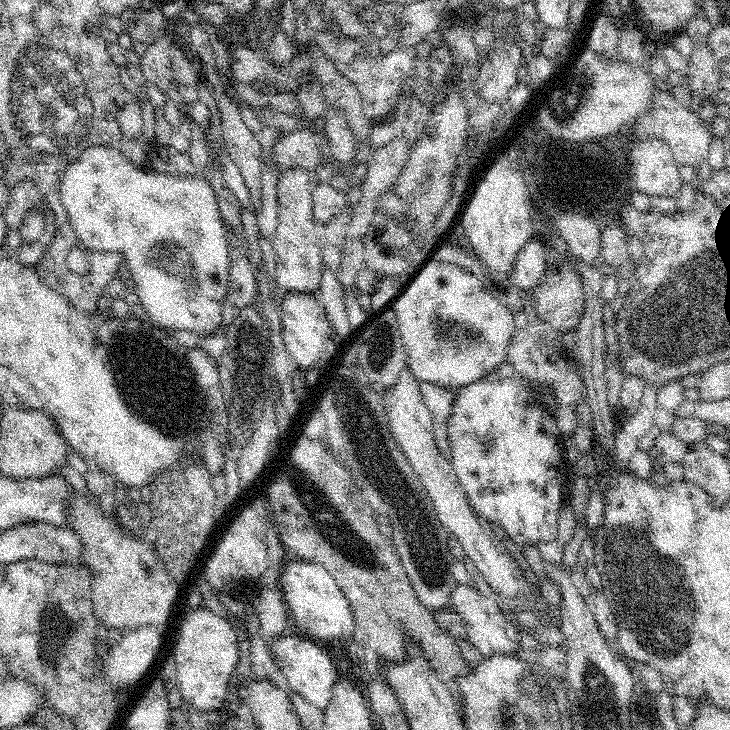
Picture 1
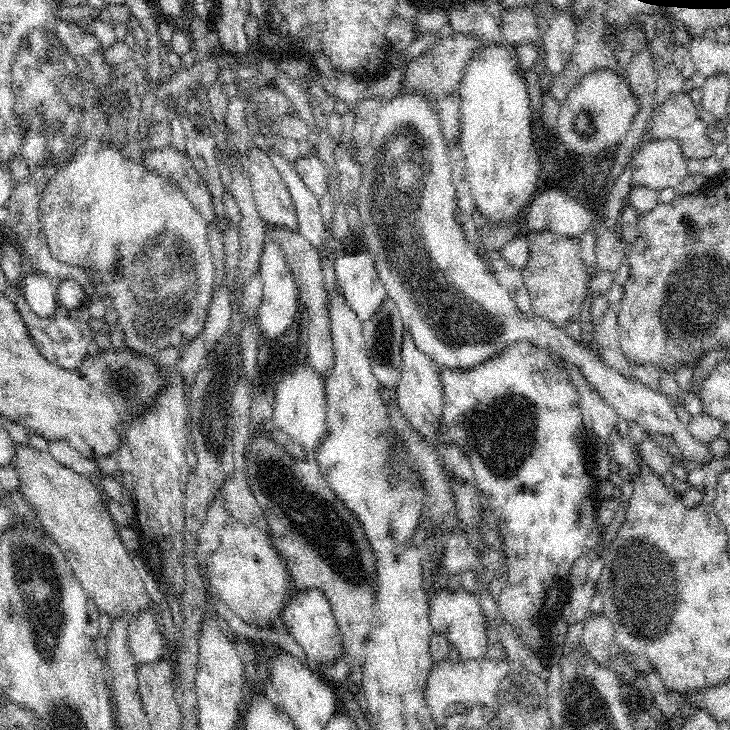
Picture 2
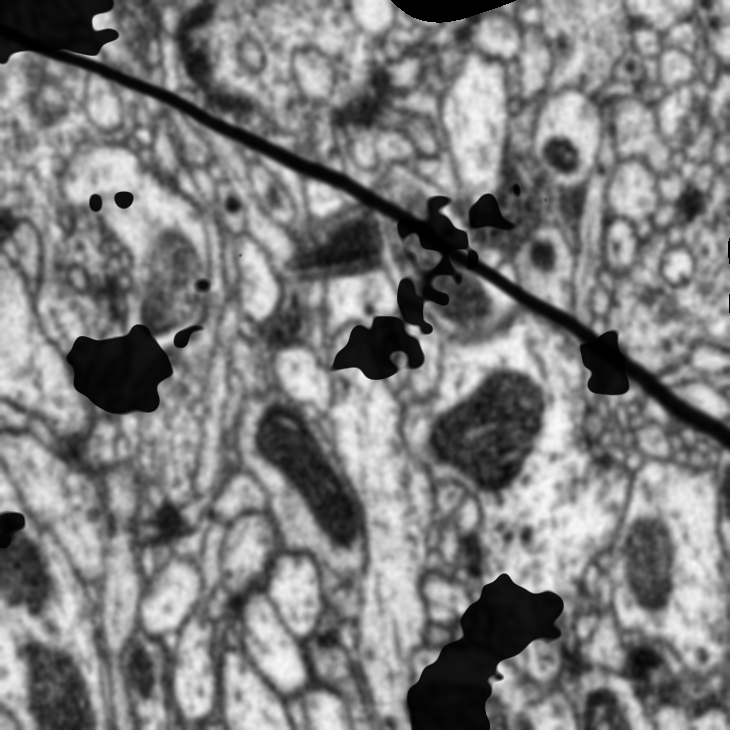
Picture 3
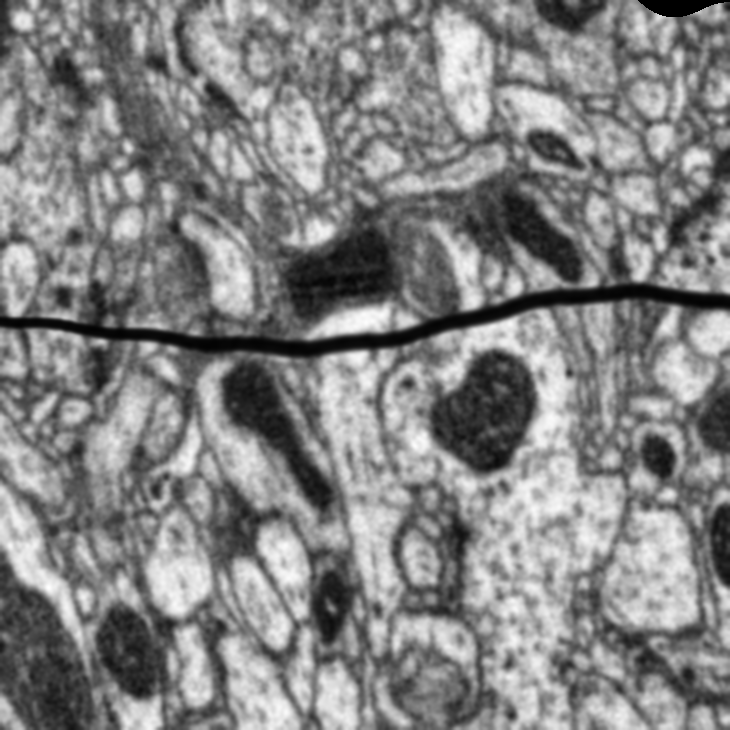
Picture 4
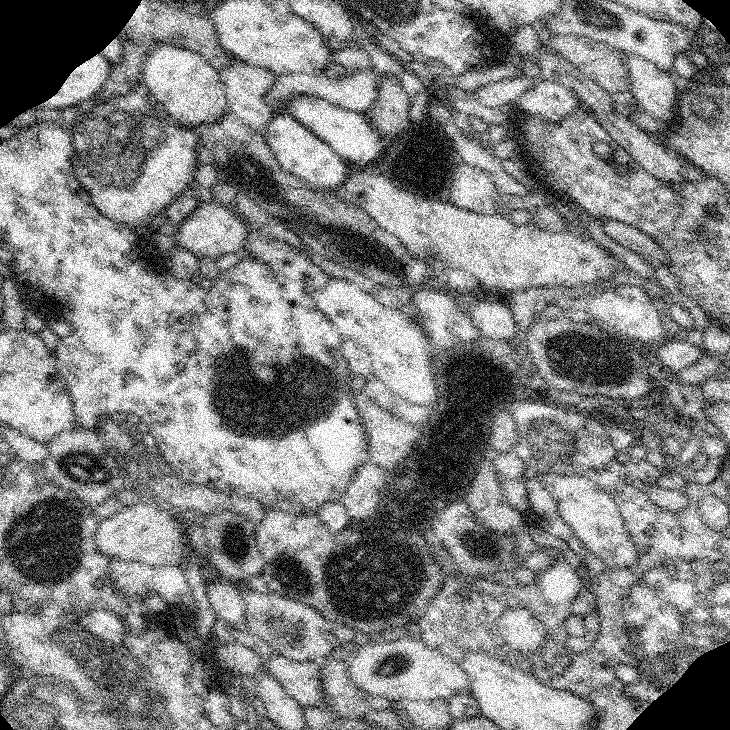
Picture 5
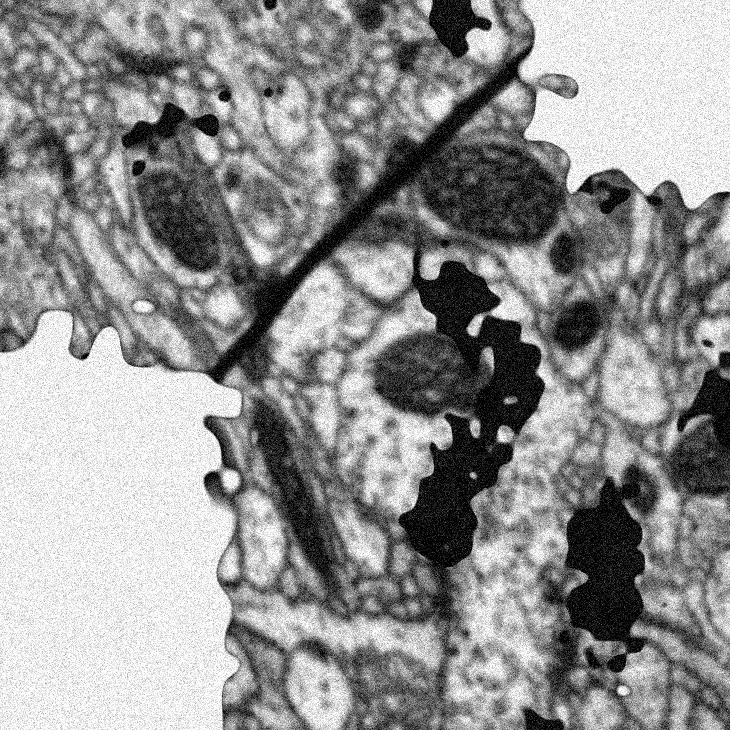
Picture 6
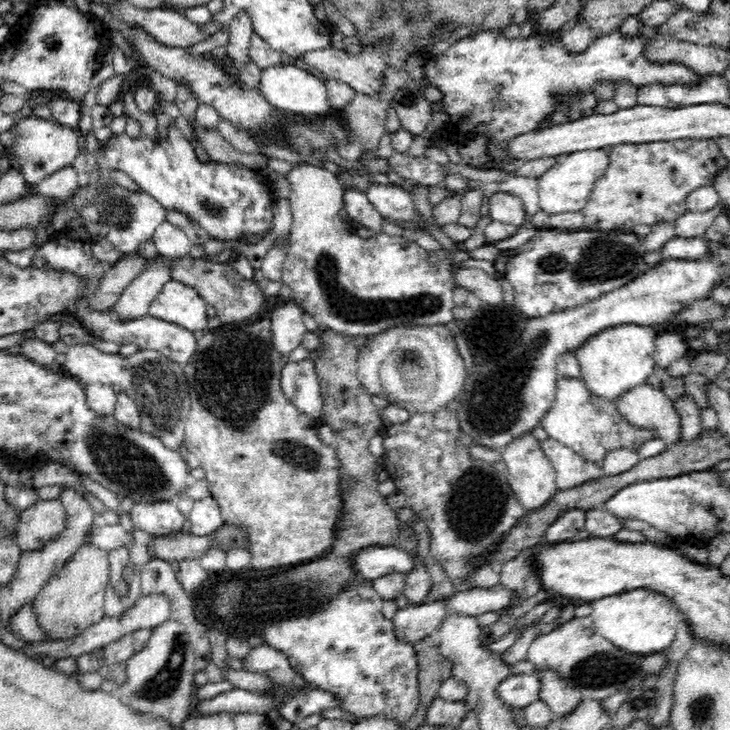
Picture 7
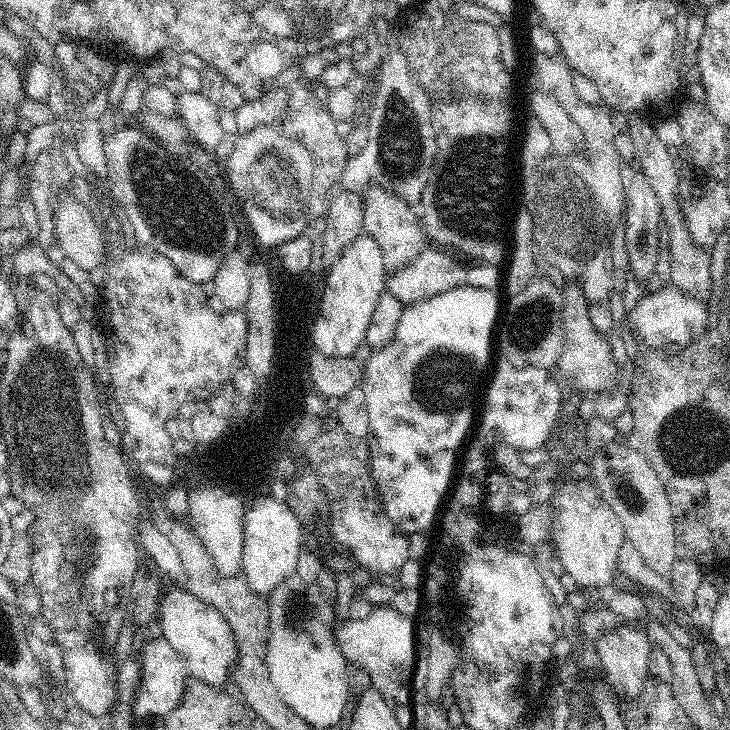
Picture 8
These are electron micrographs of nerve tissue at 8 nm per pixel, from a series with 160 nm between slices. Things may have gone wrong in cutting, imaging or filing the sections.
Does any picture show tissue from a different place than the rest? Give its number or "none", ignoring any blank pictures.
7

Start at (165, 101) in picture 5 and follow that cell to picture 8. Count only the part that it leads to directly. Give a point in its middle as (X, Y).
(309, 672)

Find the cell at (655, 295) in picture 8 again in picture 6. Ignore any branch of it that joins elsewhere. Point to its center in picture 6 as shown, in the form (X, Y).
(719, 342)

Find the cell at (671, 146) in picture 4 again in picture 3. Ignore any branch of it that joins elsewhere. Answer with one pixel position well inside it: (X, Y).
(673, 111)

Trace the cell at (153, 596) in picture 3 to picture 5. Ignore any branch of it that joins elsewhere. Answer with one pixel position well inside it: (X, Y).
(356, 91)

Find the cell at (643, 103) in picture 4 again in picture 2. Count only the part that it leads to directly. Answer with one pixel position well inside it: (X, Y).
(710, 57)

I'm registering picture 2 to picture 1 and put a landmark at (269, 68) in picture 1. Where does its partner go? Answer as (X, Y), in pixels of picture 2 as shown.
(252, 15)

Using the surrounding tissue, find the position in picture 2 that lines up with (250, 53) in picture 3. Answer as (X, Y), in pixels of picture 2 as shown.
(249, 18)

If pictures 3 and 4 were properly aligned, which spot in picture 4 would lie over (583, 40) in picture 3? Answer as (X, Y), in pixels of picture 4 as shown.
(576, 51)

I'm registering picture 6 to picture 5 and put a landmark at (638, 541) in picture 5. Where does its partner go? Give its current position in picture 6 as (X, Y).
(275, 81)

